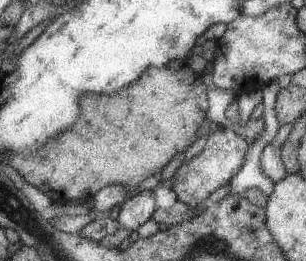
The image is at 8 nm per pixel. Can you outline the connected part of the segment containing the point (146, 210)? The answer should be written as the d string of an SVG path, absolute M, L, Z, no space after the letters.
M152 190L138 191L135 195L126 199L121 204L117 219L121 228L131 231L137 230L154 214L155 202L156 199Z

